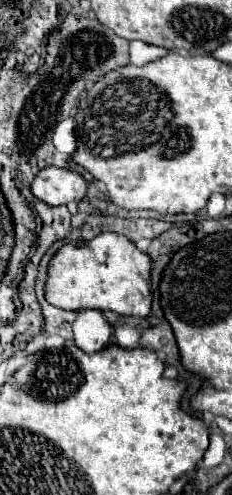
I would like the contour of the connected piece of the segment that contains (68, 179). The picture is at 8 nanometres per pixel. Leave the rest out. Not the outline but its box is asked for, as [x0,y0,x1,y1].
[31,167,89,207]

